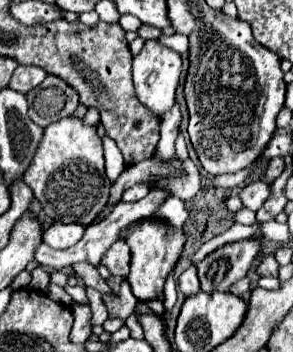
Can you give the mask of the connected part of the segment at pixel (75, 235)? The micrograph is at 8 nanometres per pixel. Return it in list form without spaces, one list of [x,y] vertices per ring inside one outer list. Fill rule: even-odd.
[[[54,222],[44,232],[44,242],[48,246],[52,246],[52,248],[64,250],[64,248],[74,246],[84,236],[84,230],[86,230],[86,226],[80,226],[80,224],[60,224],[60,222]]]

